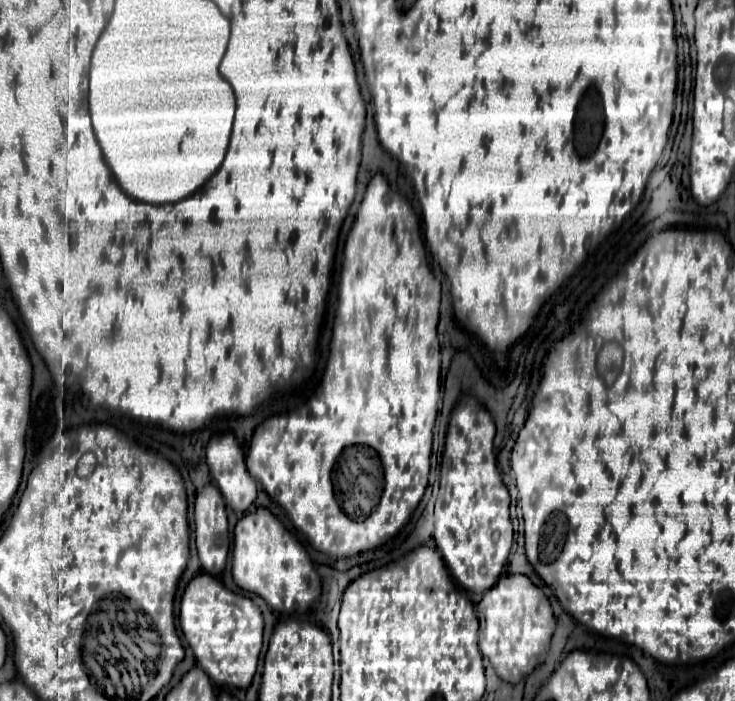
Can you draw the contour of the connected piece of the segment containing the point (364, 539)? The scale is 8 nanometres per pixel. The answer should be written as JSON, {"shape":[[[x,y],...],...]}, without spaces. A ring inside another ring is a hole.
{"shape":[[[377,173],[367,183],[363,201],[345,239],[339,285],[341,291],[327,367],[307,411],[297,417],[292,412],[267,417],[255,429],[245,459],[251,477],[255,477],[271,499],[287,511],[287,517],[307,535],[309,543],[335,559],[375,549],[387,543],[407,523],[427,487],[433,425],[439,408],[441,357],[437,325],[441,285],[435,281],[427,263],[425,243],[409,201],[389,185],[383,173]],[[352,445],[373,447],[379,457],[383,457],[383,473],[387,477],[379,509],[375,509],[365,523],[347,521],[331,493],[331,465],[345,447]]]}

